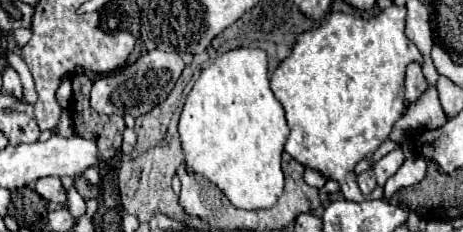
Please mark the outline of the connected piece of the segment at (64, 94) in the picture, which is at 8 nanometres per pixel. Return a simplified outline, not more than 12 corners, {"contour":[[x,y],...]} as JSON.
{"contour":[[71,77],[61,83],[57,101],[63,109],[71,103]]}

